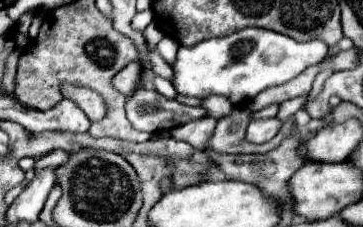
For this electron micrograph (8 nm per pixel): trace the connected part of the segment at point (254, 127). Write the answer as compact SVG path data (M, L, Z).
M261 119L261 121L251 121L249 127L247 127L247 133L245 137L251 141L251 143L265 143L269 139L273 139L277 135L281 127L281 121L279 119Z

